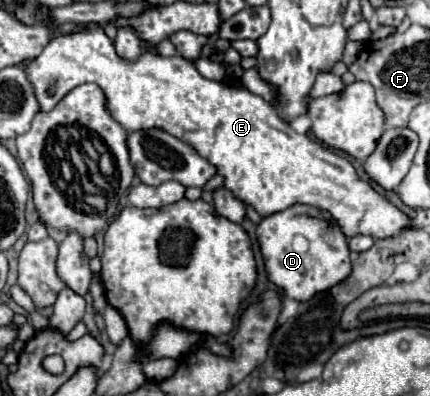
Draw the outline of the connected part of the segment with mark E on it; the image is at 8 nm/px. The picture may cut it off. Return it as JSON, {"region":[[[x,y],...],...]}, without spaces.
{"region":[[[89,22],[83,24],[83,30],[53,36],[49,44],[43,48],[43,52],[35,60],[31,60],[23,70],[29,76],[29,82],[33,84],[39,110],[43,112],[53,110],[65,98],[65,92],[71,92],[73,88],[85,82],[97,84],[105,94],[107,112],[127,132],[143,128],[163,128],[165,132],[189,142],[201,156],[205,156],[213,166],[217,166],[217,174],[225,176],[225,188],[231,190],[245,204],[251,204],[261,216],[281,212],[293,204],[309,204],[327,210],[337,220],[347,238],[353,238],[357,234],[387,238],[397,236],[401,230],[409,226],[409,218],[403,212],[399,212],[391,202],[387,202],[381,194],[377,194],[369,182],[363,182],[357,176],[355,168],[349,164],[349,160],[329,152],[319,142],[311,140],[307,134],[297,134],[279,116],[279,112],[261,96],[251,94],[249,90],[239,90],[203,78],[195,64],[179,54],[161,56],[155,52],[143,52],[133,62],[125,60],[117,56],[115,44],[105,34],[103,26]]]}

